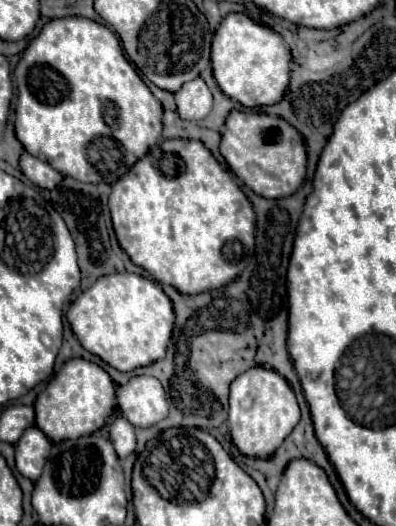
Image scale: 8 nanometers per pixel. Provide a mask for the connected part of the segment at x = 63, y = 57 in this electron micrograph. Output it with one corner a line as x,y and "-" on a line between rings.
86,17
52,19
26,47
16,71
16,137
24,149
46,159
54,169
84,183
114,183
162,139
162,105
126,59
120,41
106,27

